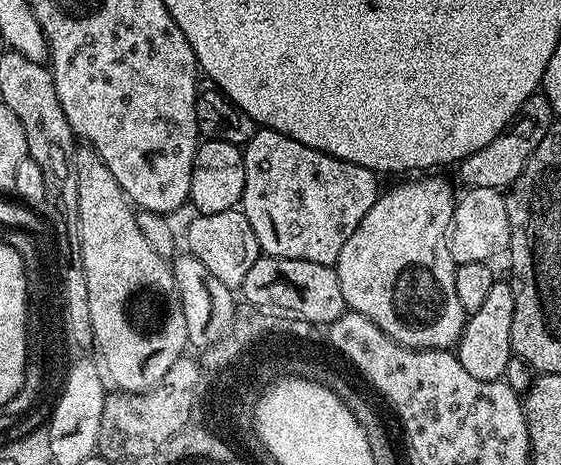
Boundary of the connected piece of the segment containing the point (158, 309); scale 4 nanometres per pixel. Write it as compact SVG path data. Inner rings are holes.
M78 147L74 150L74 166L76 167L76 199L78 200L78 238L80 239L81 258L84 259L85 278L88 282L88 303L89 314L92 320L93 342L98 345L100 355L104 361L102 362L105 374L114 381L115 388L121 392L127 393L144 393L162 381L164 375L167 374L168 368L172 367L172 363L178 357L183 356L186 343L190 340L190 334L187 331L187 317L183 313L182 301L179 299L178 287L175 283L173 266L164 258L153 250L148 244L148 239L144 239L143 232L140 231L140 223L138 222L138 213L129 197L120 187L120 183L116 183L116 175L112 175L112 171L108 171L108 167L104 163L104 159L100 159L100 155L95 149L89 147Z

